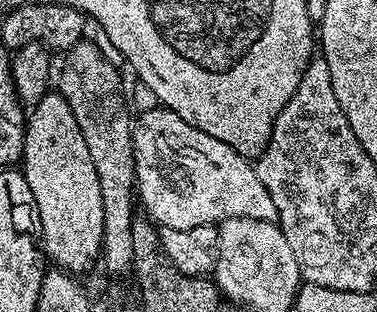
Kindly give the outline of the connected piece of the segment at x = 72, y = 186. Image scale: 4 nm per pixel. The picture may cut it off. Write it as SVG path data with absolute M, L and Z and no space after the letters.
M48 91L30 109L23 130L23 177L33 190L33 202L37 213L37 228L41 233L41 247L46 259L51 260L56 269L72 274L87 272L100 259L103 250L103 203L101 202L101 182L97 182L97 170L93 170L93 158L89 158L89 146L81 138L81 126L69 110L69 102L58 91Z

